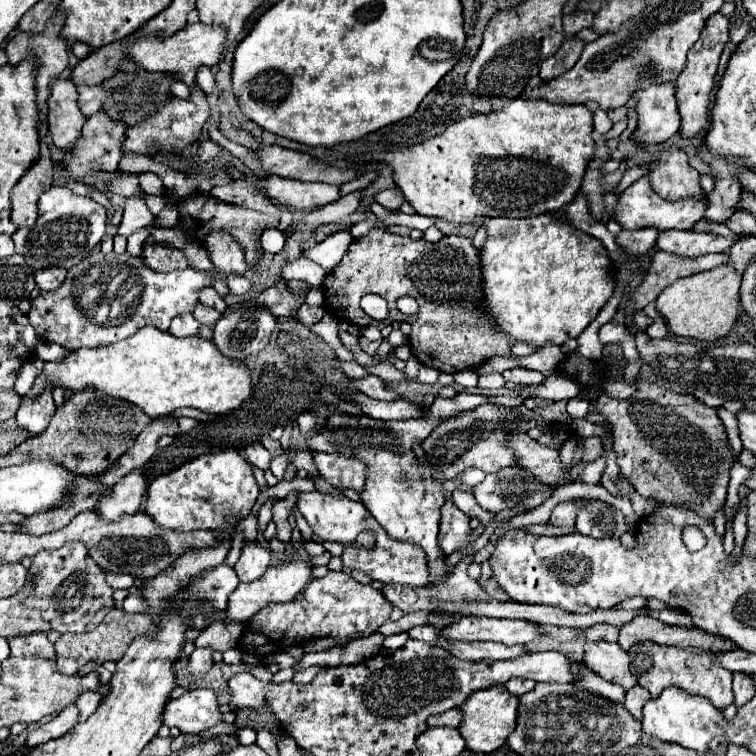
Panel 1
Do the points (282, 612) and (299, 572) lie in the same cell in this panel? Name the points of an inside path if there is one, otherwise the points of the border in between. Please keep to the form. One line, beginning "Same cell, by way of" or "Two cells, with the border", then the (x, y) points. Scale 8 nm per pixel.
Two cells, with the border (245, 624), (249, 623), (256, 613), (265, 609), (265, 606), (294, 601), (307, 585)

